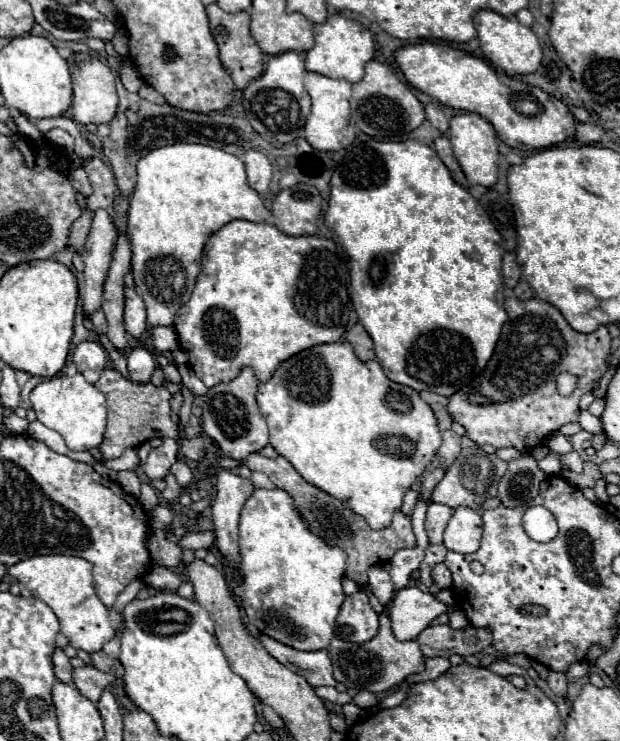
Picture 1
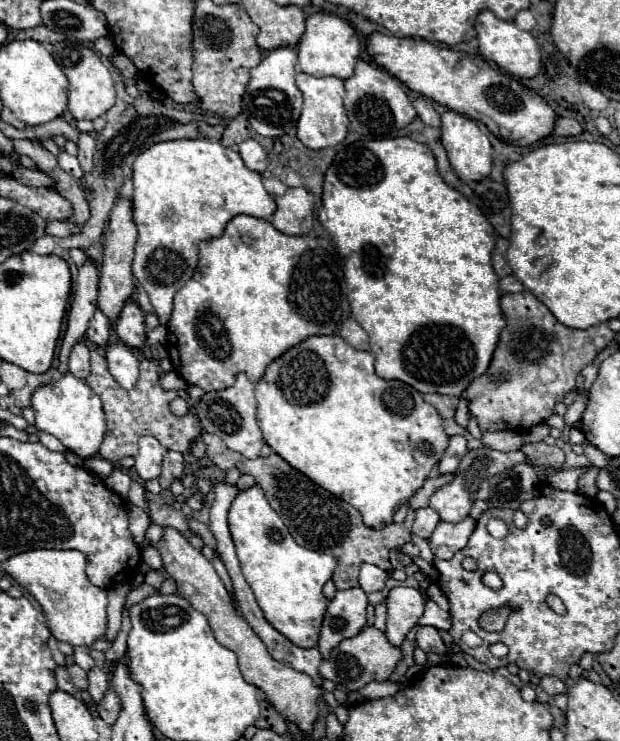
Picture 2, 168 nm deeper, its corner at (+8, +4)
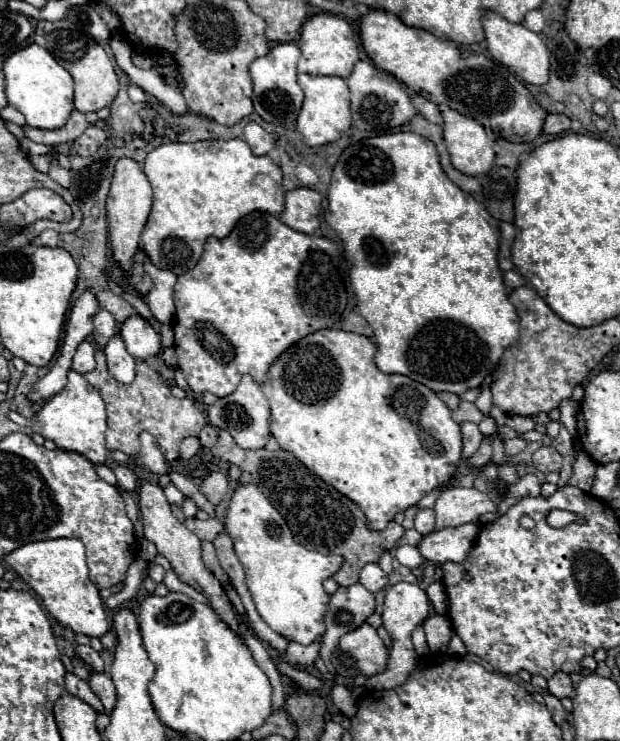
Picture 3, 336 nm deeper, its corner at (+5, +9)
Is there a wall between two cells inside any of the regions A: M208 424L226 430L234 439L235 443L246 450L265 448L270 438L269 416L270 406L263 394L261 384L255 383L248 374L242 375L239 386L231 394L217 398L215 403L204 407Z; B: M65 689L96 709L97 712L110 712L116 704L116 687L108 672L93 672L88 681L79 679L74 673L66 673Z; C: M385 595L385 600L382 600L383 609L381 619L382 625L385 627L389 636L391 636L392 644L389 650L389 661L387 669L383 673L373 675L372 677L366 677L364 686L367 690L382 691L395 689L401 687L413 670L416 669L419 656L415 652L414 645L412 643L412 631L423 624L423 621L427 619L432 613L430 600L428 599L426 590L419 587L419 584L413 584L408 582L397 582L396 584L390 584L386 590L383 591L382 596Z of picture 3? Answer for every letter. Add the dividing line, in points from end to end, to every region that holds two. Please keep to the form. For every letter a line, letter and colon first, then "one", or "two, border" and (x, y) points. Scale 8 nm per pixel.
A: one
B: two, border (88, 681), (88, 685), (102, 704), (104, 711)
C: one

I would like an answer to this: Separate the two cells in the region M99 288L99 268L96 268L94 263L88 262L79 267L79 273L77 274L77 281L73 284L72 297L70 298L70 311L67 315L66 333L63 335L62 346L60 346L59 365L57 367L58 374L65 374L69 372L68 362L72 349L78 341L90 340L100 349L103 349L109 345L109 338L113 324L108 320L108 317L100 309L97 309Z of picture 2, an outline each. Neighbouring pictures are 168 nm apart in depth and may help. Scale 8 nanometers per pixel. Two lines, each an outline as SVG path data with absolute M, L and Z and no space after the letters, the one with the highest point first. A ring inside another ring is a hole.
M88 262L79 267L77 281L73 284L70 298L70 311L67 315L66 333L60 346L58 374L69 372L68 362L72 349L78 341L84 340L87 328L94 313L97 312L99 288L99 268Z
M100 309L94 313L93 318L89 322L87 332L85 335L86 340L92 341L100 349L109 345L109 338L113 324L108 320L108 317Z

